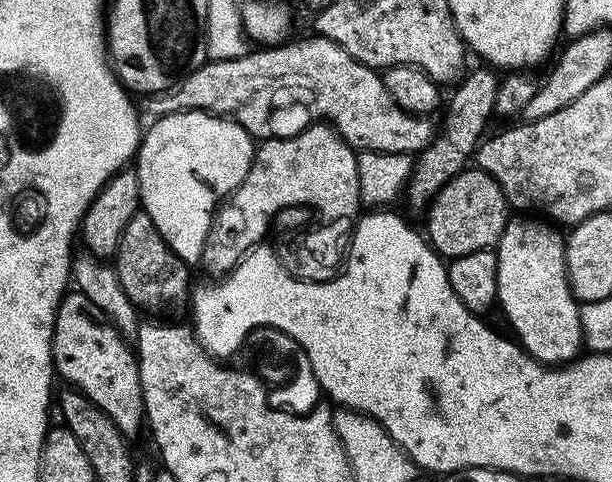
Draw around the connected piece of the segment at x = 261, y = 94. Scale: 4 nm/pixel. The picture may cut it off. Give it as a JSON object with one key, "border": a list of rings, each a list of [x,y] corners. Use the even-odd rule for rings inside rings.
{"border":[[[310,34],[306,40],[292,40],[262,47],[262,52],[246,51],[239,58],[209,60],[184,76],[178,84],[172,84],[167,91],[146,95],[145,108],[153,118],[176,112],[211,112],[215,116],[236,120],[254,138],[284,138],[300,132],[310,122],[324,121],[357,152],[407,156],[421,152],[433,141],[435,124],[433,128],[432,119],[429,116],[413,116],[403,110],[399,102],[387,94],[387,86],[378,69],[363,66],[363,62],[351,58],[343,46],[325,36]]]}

